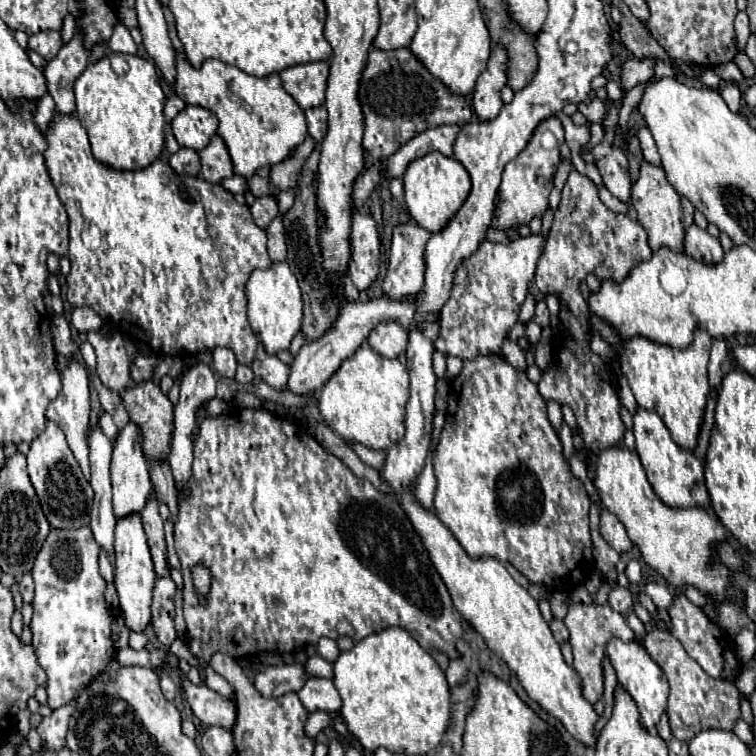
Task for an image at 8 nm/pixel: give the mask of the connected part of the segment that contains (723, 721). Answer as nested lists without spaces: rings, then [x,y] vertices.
[[[654,630],[644,638],[644,648],[650,652],[650,656],[656,660],[656,664],[664,670],[668,684],[670,684],[670,696],[668,696],[668,720],[672,734],[678,740],[692,740],[696,732],[704,728],[720,728],[720,730],[734,730],[736,720],[740,718],[740,694],[732,682],[716,680],[708,676],[702,666],[686,654],[682,644],[666,630]]]

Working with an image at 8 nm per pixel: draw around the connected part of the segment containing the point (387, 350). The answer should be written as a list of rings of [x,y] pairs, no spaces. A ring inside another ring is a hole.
[[[386,322],[386,324],[378,324],[370,332],[366,342],[376,354],[382,354],[386,358],[398,358],[406,350],[408,332],[396,322]]]

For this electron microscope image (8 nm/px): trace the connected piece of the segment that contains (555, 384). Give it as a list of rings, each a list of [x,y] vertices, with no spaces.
[[[572,170],[562,188],[560,204],[536,268],[536,284],[540,292],[556,294],[560,300],[562,308],[558,318],[564,334],[568,336],[562,340],[564,348],[556,348],[552,364],[542,374],[538,390],[544,400],[556,400],[558,404],[568,404],[574,410],[586,448],[594,454],[620,444],[626,428],[620,418],[618,392],[600,370],[610,366],[604,358],[590,350],[588,304],[580,294],[580,282],[584,282],[588,274],[594,274],[600,280],[622,282],[638,262],[644,262],[650,256],[652,250],[644,228],[628,214],[608,210],[598,198],[596,184],[588,176]]]

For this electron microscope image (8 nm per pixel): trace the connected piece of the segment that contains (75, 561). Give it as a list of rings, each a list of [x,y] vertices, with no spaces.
[[[88,526],[78,530],[50,530],[30,570],[36,582],[36,594],[32,600],[34,616],[30,622],[32,648],[38,656],[38,664],[44,668],[48,676],[46,692],[48,692],[50,708],[60,708],[62,704],[70,702],[82,688],[90,684],[90,680],[96,674],[100,674],[106,668],[108,660],[114,654],[114,642],[110,636],[112,614],[108,612],[104,600],[106,582],[98,572],[98,554],[100,554],[100,546],[94,542],[94,536]]]

